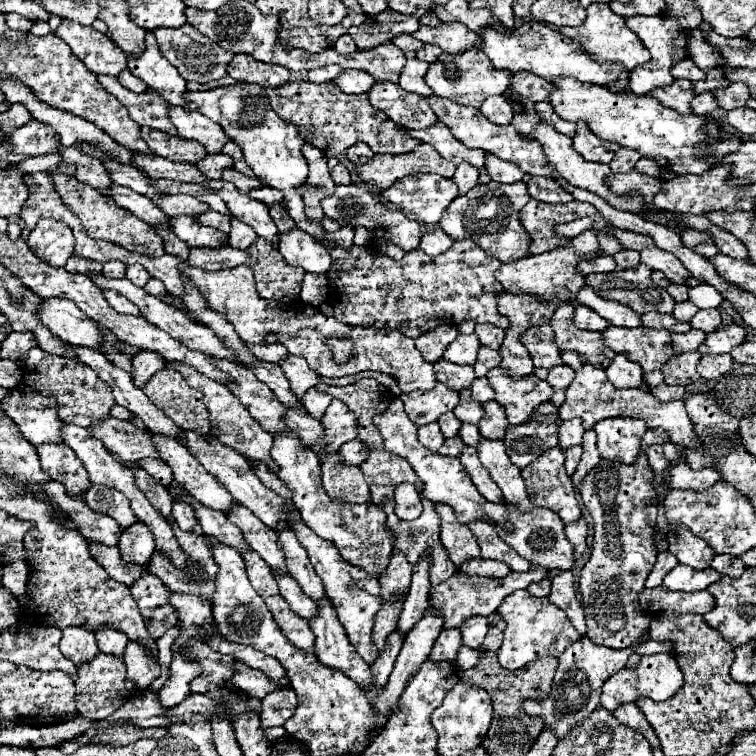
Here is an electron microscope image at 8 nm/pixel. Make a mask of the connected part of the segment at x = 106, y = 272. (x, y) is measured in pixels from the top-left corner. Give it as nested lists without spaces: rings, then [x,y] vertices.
[[[123,262],[103,264],[103,276],[109,276],[109,278],[125,278],[125,270],[127,270],[127,266]]]

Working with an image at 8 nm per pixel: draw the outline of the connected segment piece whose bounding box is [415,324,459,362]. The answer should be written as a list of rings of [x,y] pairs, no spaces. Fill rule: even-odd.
[[[447,324],[447,326],[439,326],[431,332],[425,332],[419,338],[415,338],[415,344],[427,362],[437,362],[443,356],[445,348],[457,338],[457,334],[459,334],[457,326]]]

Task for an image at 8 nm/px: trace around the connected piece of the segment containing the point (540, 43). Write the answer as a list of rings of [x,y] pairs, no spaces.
[[[525,22],[513,28],[509,34],[501,34],[501,32],[495,32],[495,28],[487,28],[487,32],[479,32],[479,38],[481,38],[479,48],[489,56],[489,60],[497,70],[509,70],[509,72],[527,70],[545,80],[571,76],[581,82],[609,86],[613,92],[627,90],[629,72],[621,64],[597,64],[579,48],[577,42],[563,38],[555,28],[543,22]]]

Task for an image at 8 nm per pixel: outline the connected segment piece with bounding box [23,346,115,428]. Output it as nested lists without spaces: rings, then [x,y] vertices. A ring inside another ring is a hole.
[[[35,346],[25,360],[23,382],[31,390],[37,390],[39,394],[55,398],[59,420],[71,422],[83,428],[87,428],[95,420],[107,418],[109,408],[115,404],[111,388],[107,388],[107,384],[103,384],[103,380],[99,380],[99,376],[95,376],[95,372],[87,364],[75,362],[73,358],[67,358],[67,356],[55,356],[55,354],[43,352],[39,346]]]

